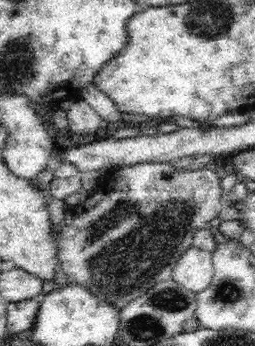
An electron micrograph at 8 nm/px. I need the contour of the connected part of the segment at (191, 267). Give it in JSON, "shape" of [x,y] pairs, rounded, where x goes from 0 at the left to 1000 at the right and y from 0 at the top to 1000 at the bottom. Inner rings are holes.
{"shape":[[[753,708],[686,763],[675,809],[780,853],[831,821],[839,795],[831,734]]]}

